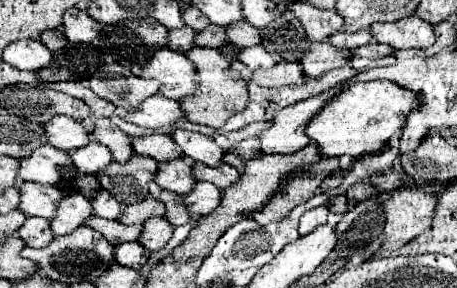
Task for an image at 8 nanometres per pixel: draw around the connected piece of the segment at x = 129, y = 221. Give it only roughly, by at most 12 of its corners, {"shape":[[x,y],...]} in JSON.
{"shape":[[148,197],[122,207],[118,221],[142,225],[150,215],[164,217],[164,203]]}

